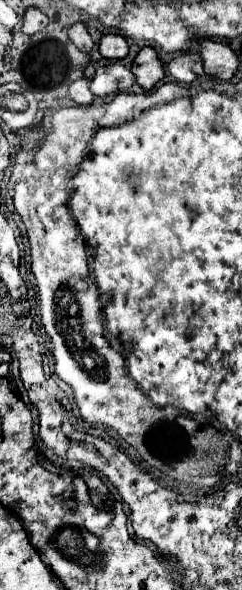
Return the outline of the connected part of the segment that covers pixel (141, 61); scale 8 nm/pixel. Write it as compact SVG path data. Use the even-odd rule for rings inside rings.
M146 46L138 52L138 56L132 64L132 72L144 90L152 90L154 84L164 78L164 66L162 66L156 50L150 46Z

